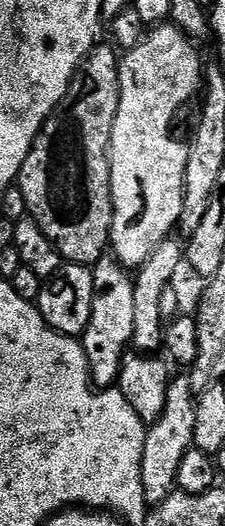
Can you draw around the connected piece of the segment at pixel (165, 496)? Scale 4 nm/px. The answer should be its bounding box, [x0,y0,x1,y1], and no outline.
[143,375,197,508]

